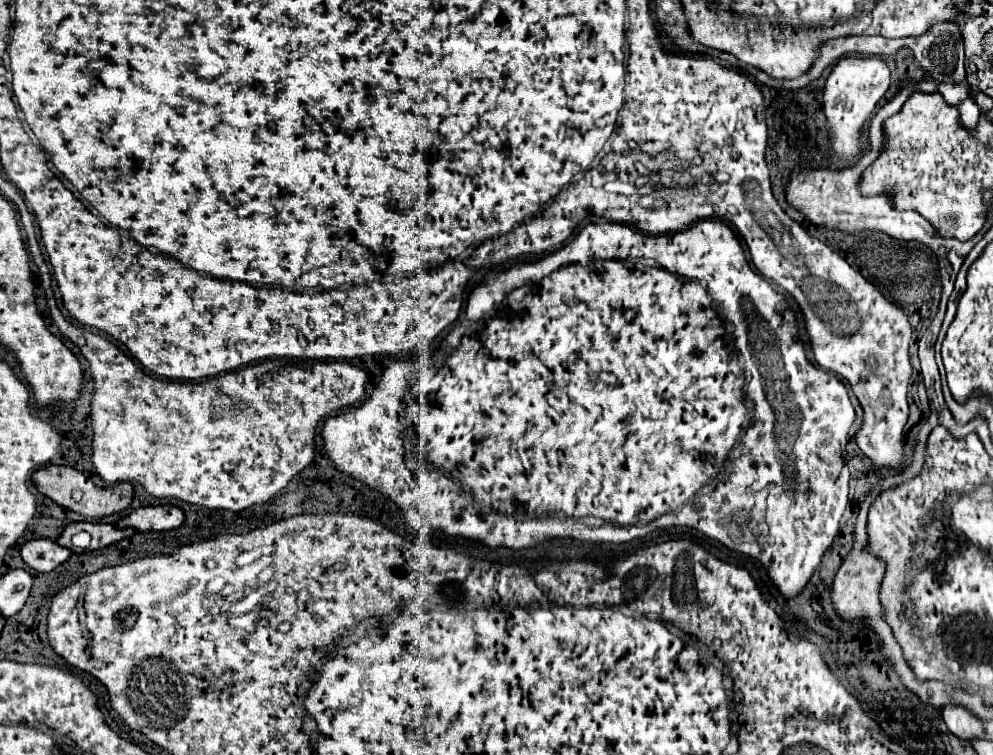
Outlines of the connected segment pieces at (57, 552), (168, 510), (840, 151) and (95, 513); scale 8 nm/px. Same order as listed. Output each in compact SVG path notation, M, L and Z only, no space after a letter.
M30 540L22 546L22 560L36 572L52 572L58 564L70 558L70 550L58 546L52 540Z
M144 506L132 510L128 516L120 518L116 528L134 528L138 532L166 532L174 530L184 522L184 512L178 506Z
M842 58L832 68L824 86L824 114L830 128L830 142L840 158L854 158L862 148L862 128L872 116L878 100L890 86L890 68L882 58Z
M46 466L40 468L32 474L32 482L38 488L40 494L48 496L52 502L56 502L58 506L72 510L76 514L82 514L86 518L104 518L104 516L112 516L120 510L126 510L132 502L132 484L124 482L124 484L116 484L114 488L98 488L92 484L92 480L88 476L84 476L82 472L68 468L68 466Z

